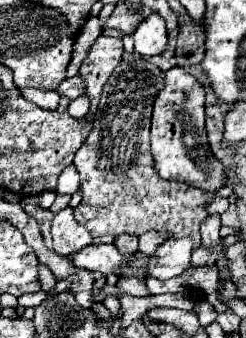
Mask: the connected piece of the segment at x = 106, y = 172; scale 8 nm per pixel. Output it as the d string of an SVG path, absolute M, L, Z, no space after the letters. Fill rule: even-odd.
M143 56L123 58L115 68L113 76L103 86L103 96L99 102L99 110L93 122L93 130L85 144L75 154L75 168L81 176L81 204L73 210L75 220L85 226L93 238L97 236L119 236L119 234L143 234L147 230L165 230L171 238L193 238L195 246L199 246L199 224L207 216L207 196L199 188L177 180L163 180L157 176L153 168L151 148L149 148L149 126L151 126L151 110L157 92L161 90L163 72L153 66Z

